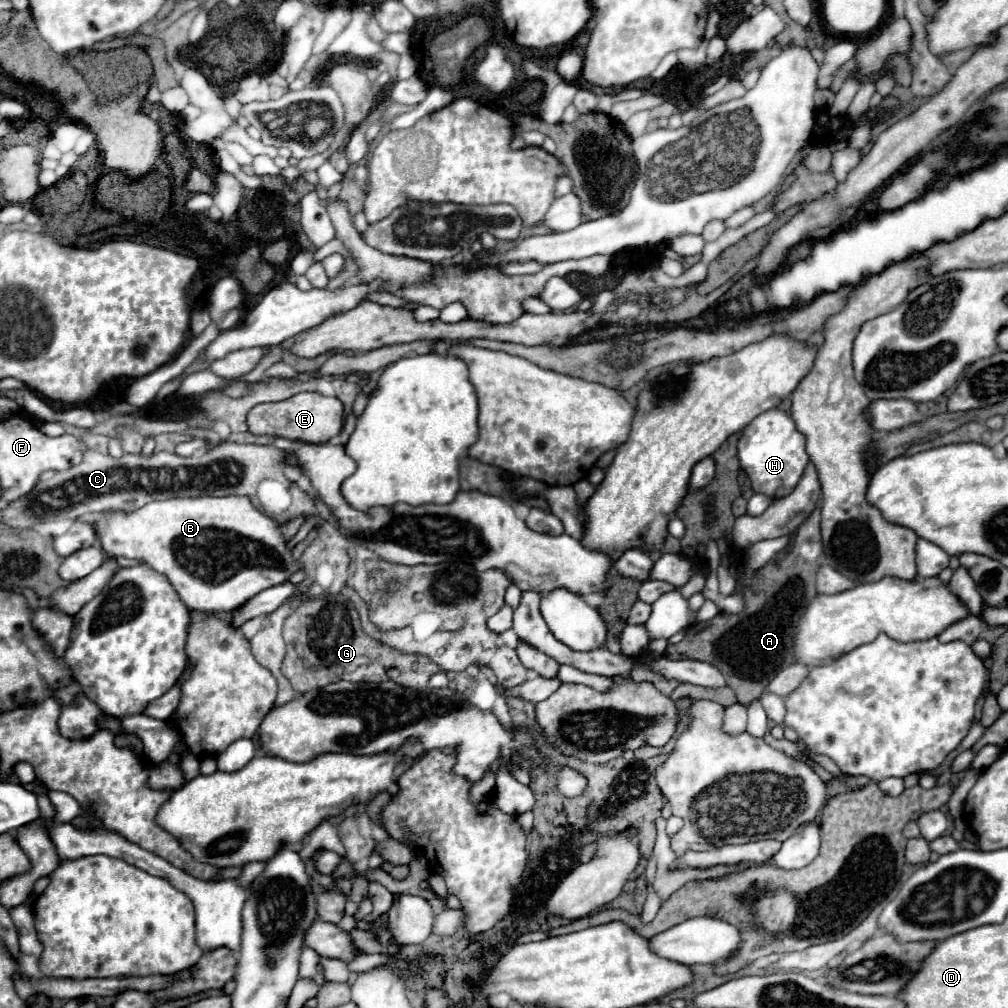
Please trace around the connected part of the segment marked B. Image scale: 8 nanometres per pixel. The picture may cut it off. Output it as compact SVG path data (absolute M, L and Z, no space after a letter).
M184 497L154 501L136 513L104 513L104 519L94 521L98 539L112 557L140 559L156 573L164 575L190 611L202 615L230 613L252 599L256 593L284 583L296 569L296 563L286 549L280 525L260 513L248 497Z

